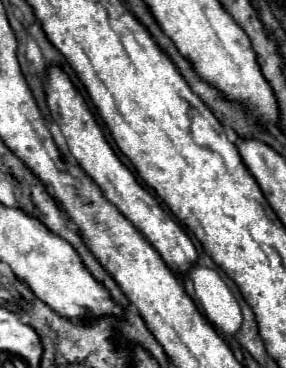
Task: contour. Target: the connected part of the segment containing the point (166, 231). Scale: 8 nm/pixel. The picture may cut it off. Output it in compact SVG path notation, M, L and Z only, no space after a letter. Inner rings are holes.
M50 67L46 73L48 73L48 79L46 79L46 101L48 101L52 117L58 121L58 125L60 125L64 137L66 137L66 143L68 143L68 149L70 149L74 161L100 187L102 195L144 235L144 239L148 239L148 243L152 243L152 247L160 253L160 257L170 267L170 271L180 275L180 277L188 275L188 267L192 267L192 263L196 263L196 259L198 259L198 253L196 253L190 237L160 207L156 197L152 197L136 181L136 177L130 173L130 169L118 159L118 155L108 145L106 137L102 135L102 129L96 123L94 115L86 107L84 97L72 85L70 77L60 67Z

